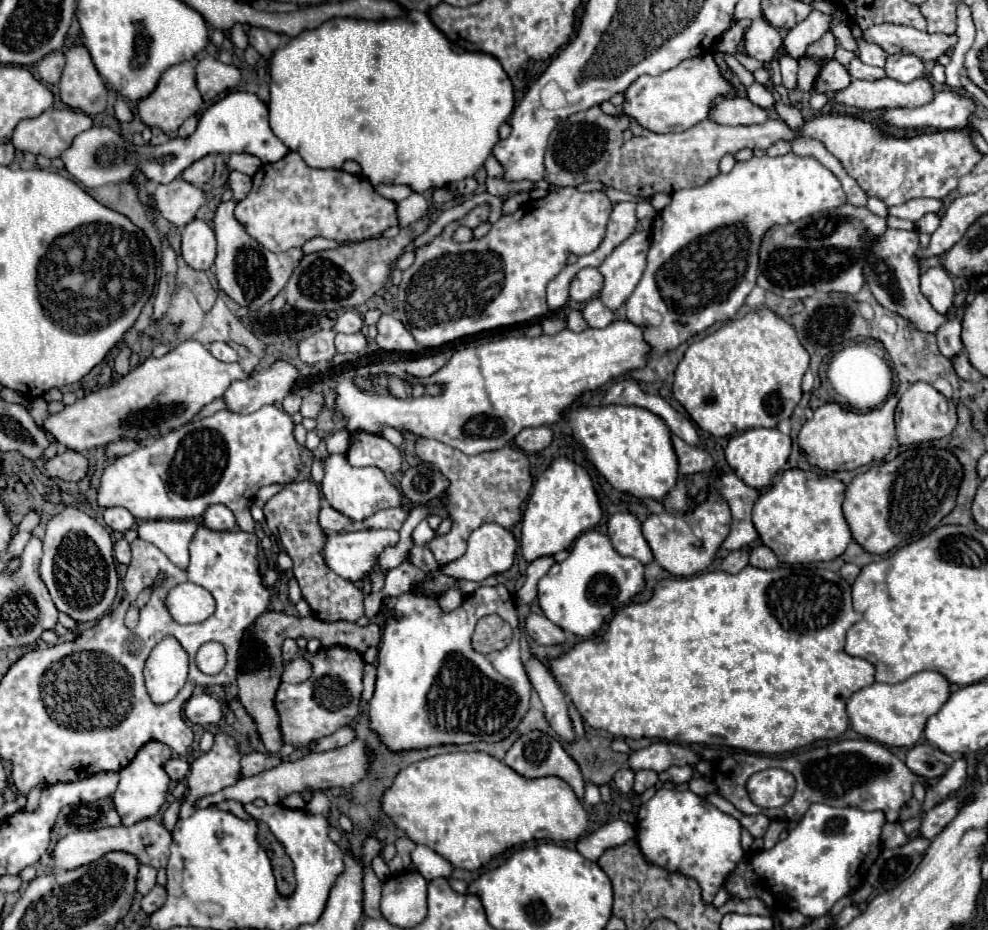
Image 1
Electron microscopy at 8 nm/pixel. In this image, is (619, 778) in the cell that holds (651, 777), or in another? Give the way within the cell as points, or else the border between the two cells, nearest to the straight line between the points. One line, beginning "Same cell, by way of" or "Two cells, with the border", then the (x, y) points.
Two cells, with the border (633, 794), (635, 772)

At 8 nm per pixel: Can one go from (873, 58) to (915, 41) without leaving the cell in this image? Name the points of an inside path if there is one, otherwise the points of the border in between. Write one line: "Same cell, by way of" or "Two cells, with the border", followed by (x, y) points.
Two cells, with the border (862, 29), (862, 39), (865, 42), (870, 42), (871, 44), (879, 45), (881, 48), (883, 48), (885, 54), (887, 54), (888, 57)

